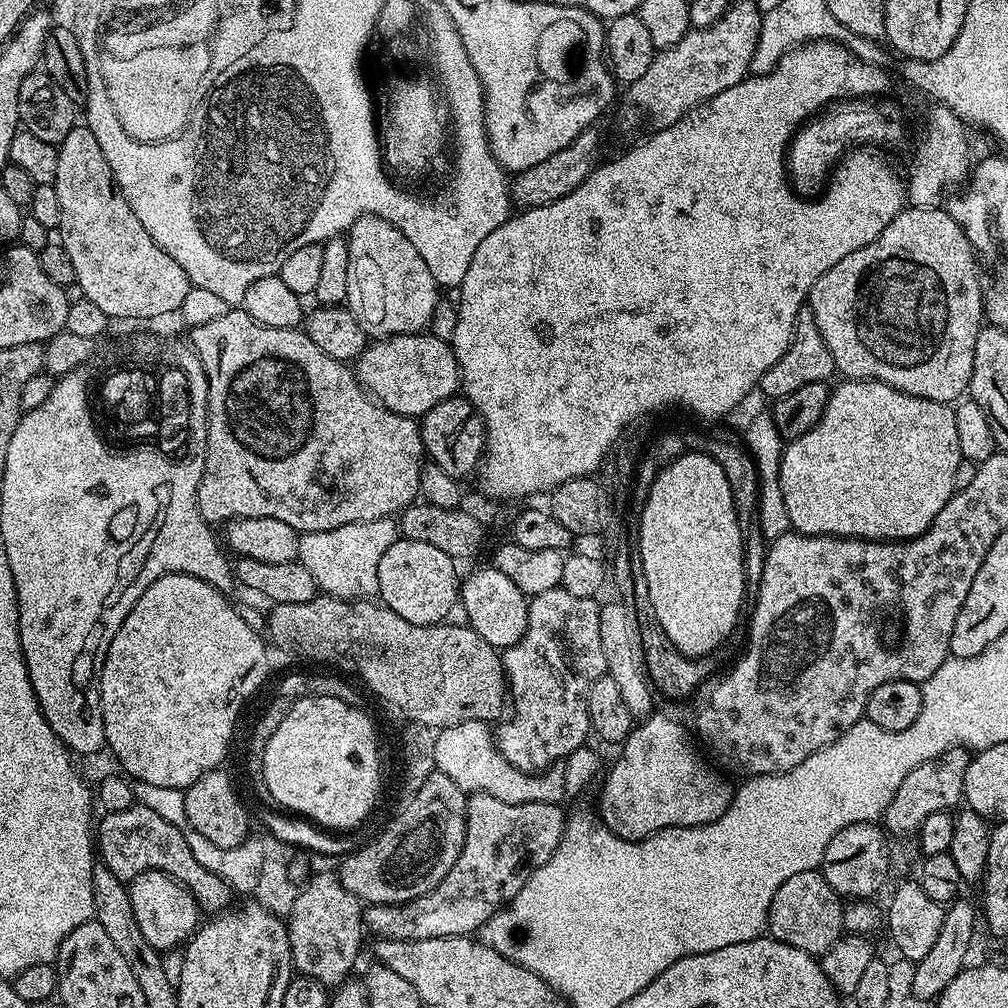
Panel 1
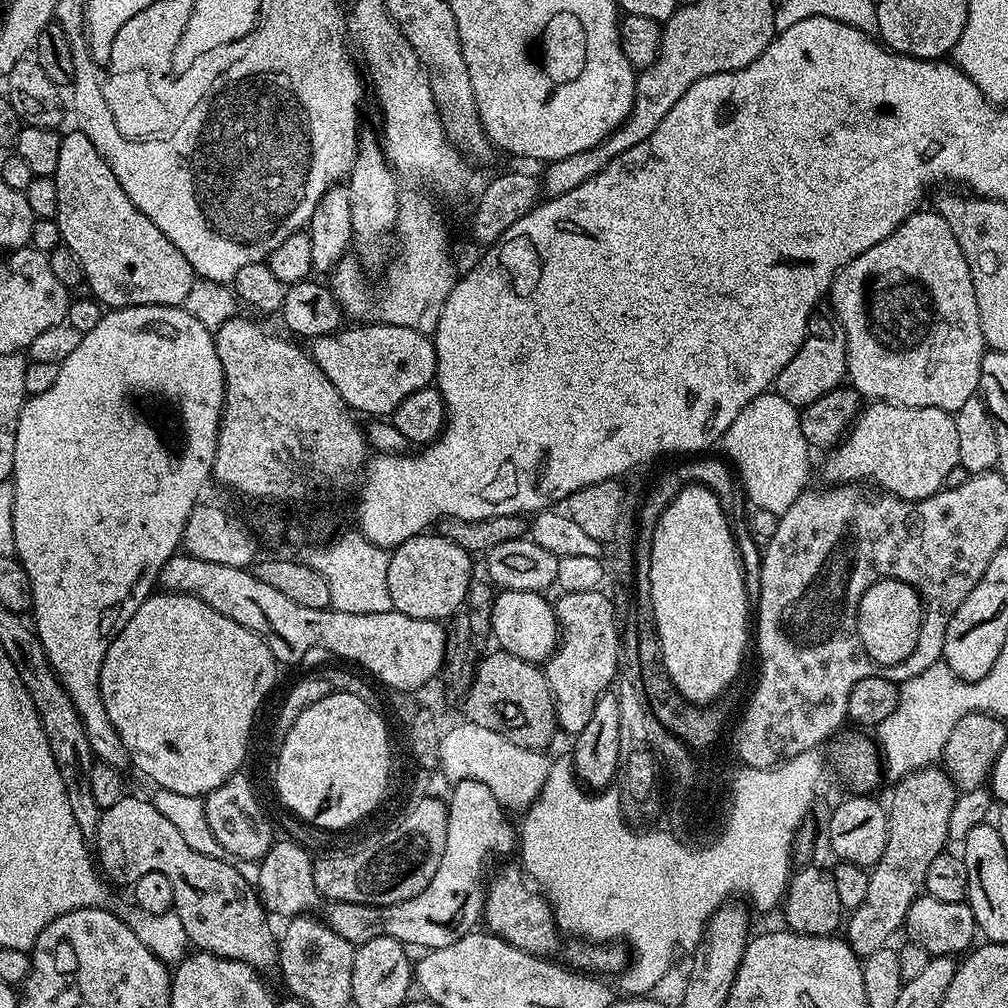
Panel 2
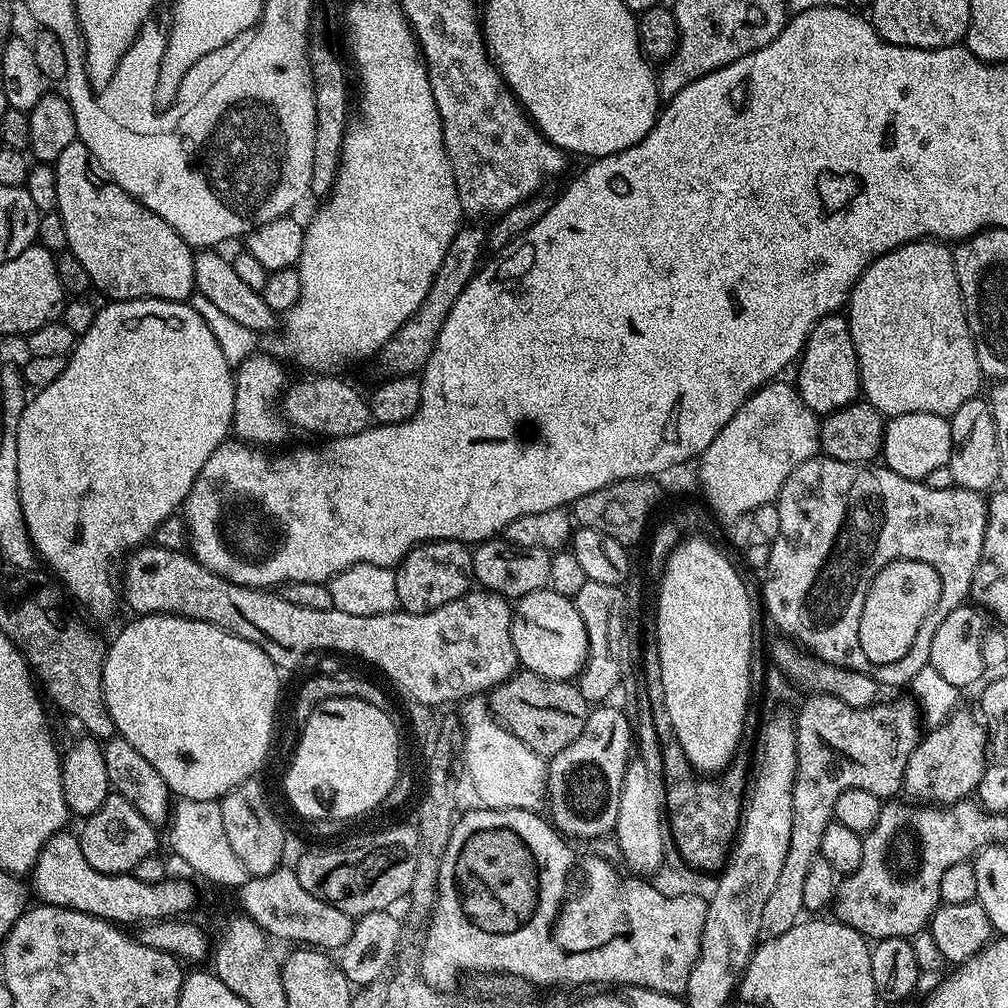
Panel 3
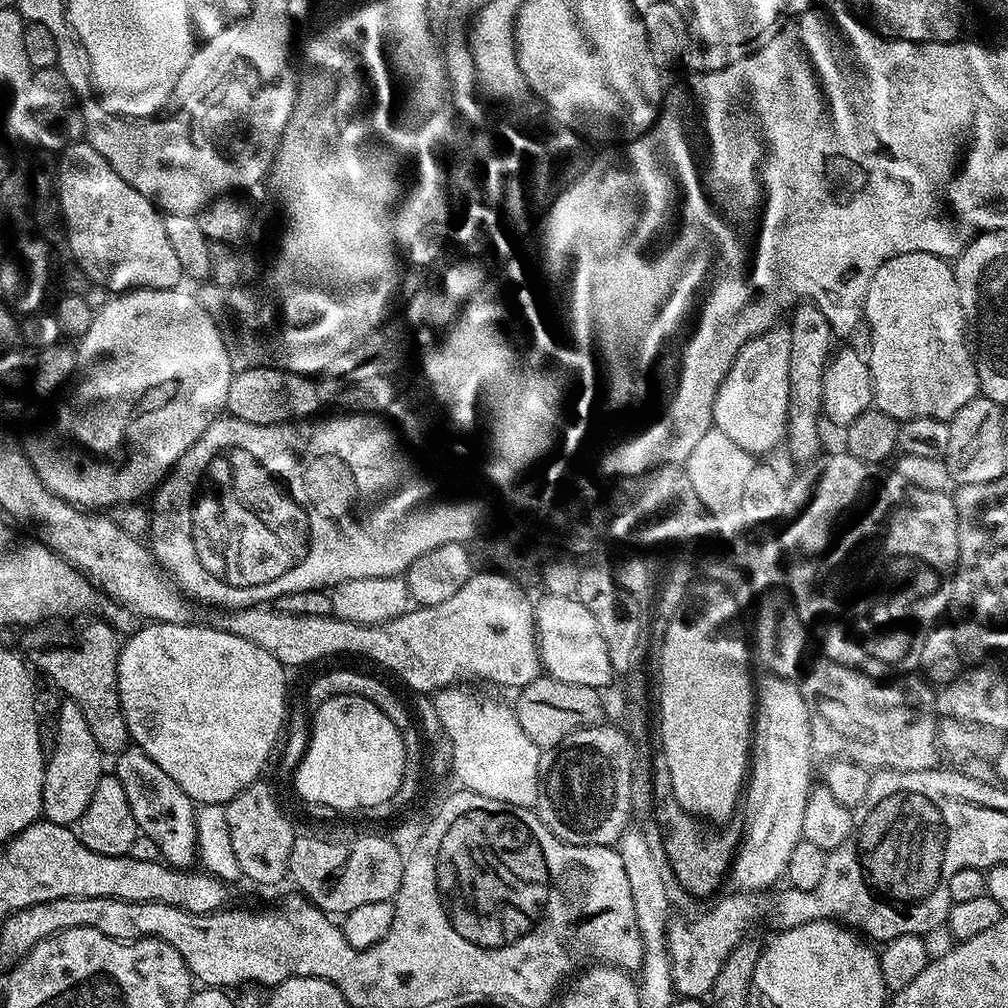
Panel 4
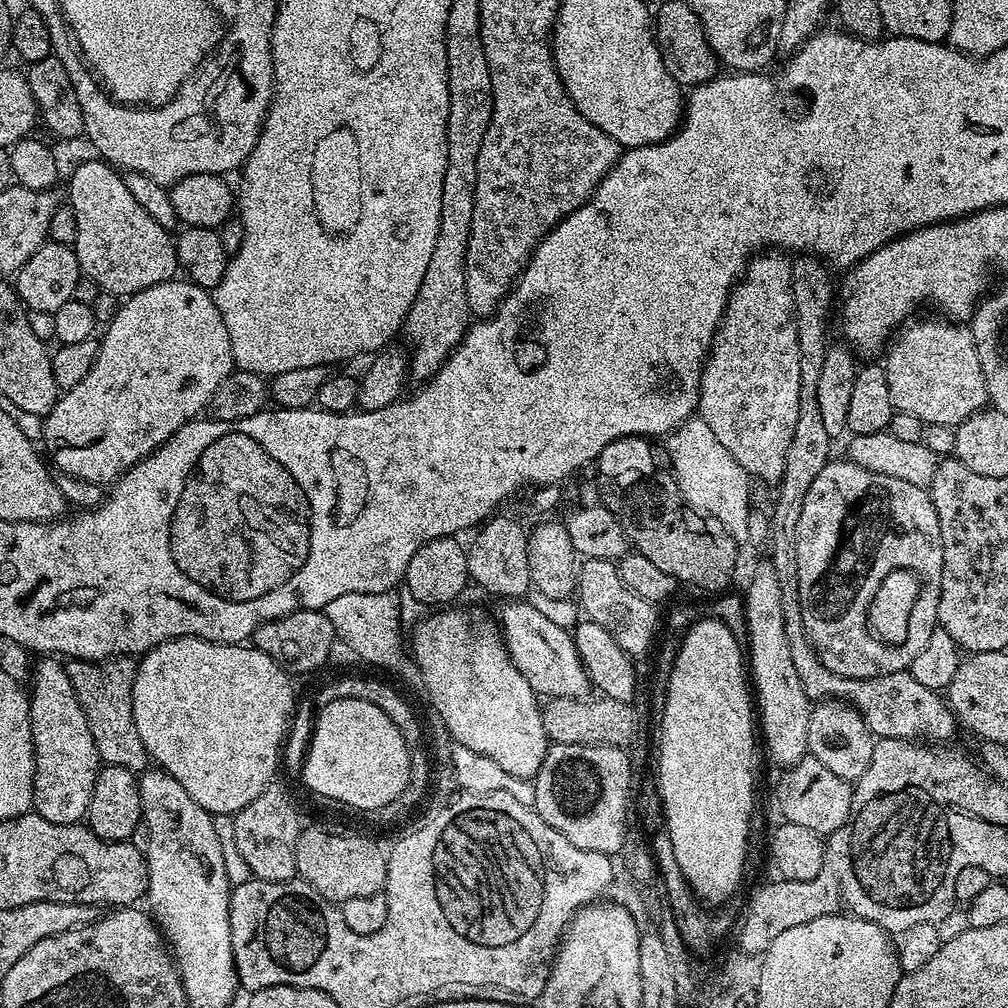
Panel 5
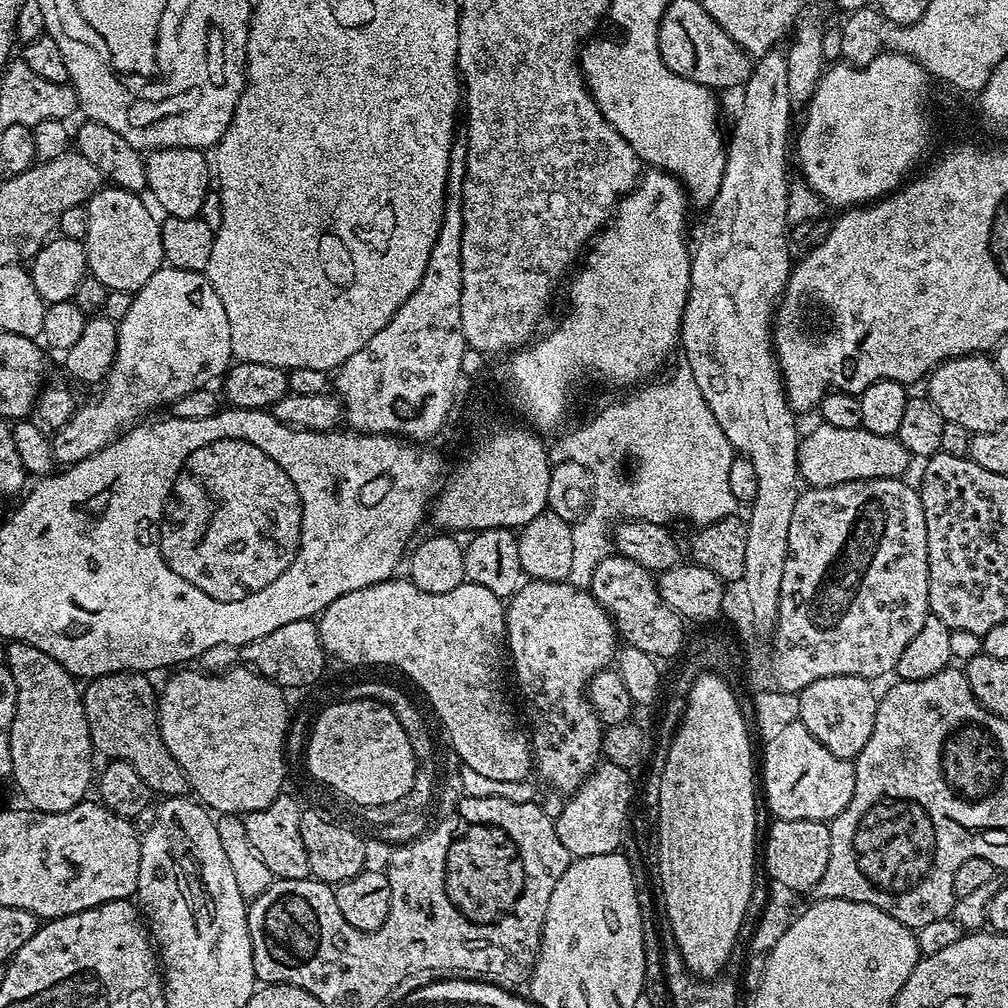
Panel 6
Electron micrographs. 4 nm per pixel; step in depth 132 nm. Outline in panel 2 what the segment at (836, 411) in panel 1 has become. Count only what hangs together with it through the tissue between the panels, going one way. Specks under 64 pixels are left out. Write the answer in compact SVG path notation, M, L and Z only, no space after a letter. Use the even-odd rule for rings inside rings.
M872 402L856 417L839 445L827 453L824 476L829 485L873 480L877 489L899 500L921 500L940 491L946 474L960 463L958 426L951 412Z

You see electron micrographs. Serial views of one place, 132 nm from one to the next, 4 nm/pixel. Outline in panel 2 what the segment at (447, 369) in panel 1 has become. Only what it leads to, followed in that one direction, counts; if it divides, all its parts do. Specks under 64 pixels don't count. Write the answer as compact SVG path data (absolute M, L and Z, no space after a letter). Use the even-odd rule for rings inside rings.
M360 322L355 325L357 328L341 327L327 336L316 336L310 340L310 355L312 360L322 370L322 374L326 374L326 378L330 378L330 382L334 382L334 386L338 390L340 397L344 399L345 405L353 413L361 414L365 412L368 418L388 418L391 417L393 410L398 406L398 402L402 402L402 398L410 398L410 394L414 394L414 390L422 390L429 387L436 378L436 345L425 333L419 332L416 328L410 326L394 326L393 324L381 324L379 322Z

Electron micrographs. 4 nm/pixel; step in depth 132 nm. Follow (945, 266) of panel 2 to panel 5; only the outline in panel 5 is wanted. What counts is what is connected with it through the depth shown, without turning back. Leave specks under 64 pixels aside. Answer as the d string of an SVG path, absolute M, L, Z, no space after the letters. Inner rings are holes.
M943 319L915 320L905 323L895 333L886 348L888 357L882 360L892 407L914 414L924 425L958 425L988 404L972 329L963 323Z

